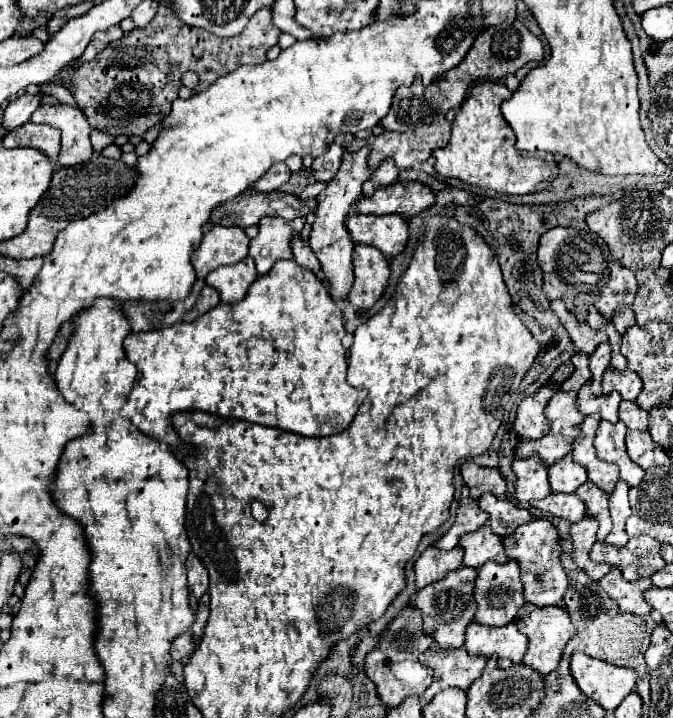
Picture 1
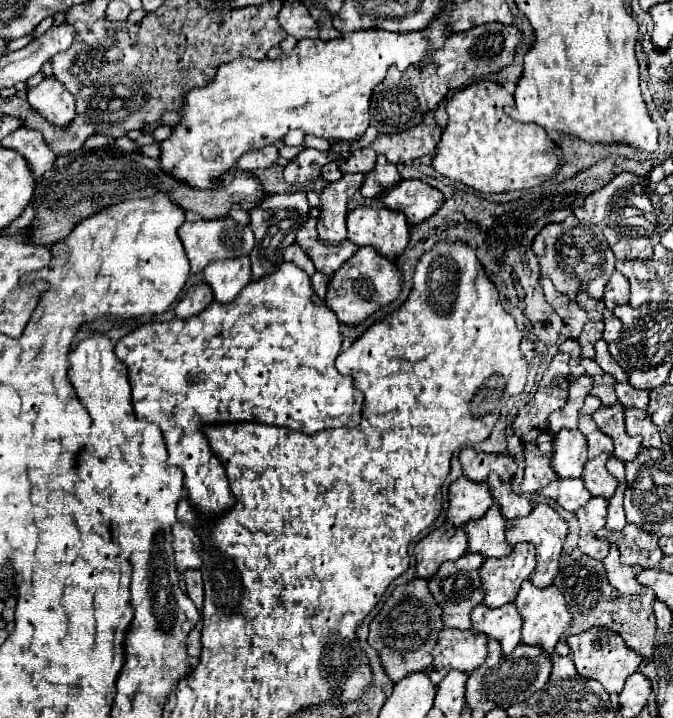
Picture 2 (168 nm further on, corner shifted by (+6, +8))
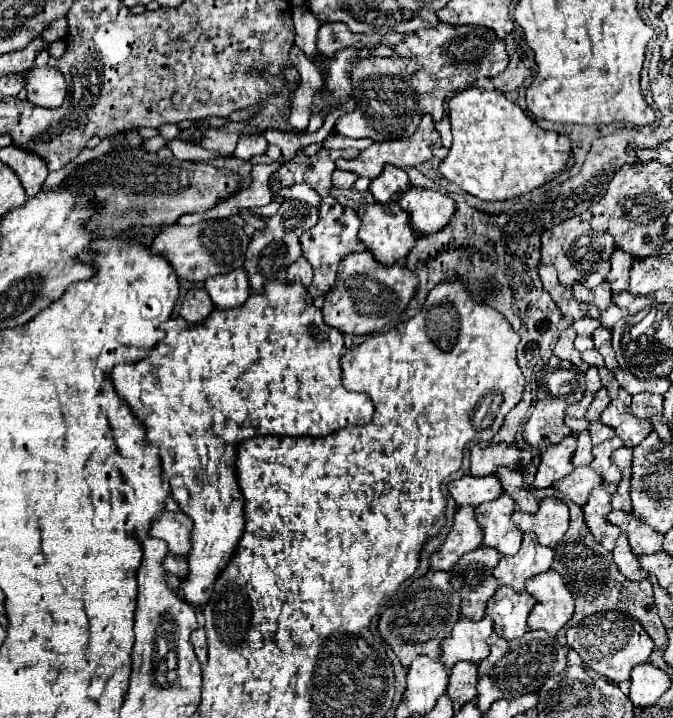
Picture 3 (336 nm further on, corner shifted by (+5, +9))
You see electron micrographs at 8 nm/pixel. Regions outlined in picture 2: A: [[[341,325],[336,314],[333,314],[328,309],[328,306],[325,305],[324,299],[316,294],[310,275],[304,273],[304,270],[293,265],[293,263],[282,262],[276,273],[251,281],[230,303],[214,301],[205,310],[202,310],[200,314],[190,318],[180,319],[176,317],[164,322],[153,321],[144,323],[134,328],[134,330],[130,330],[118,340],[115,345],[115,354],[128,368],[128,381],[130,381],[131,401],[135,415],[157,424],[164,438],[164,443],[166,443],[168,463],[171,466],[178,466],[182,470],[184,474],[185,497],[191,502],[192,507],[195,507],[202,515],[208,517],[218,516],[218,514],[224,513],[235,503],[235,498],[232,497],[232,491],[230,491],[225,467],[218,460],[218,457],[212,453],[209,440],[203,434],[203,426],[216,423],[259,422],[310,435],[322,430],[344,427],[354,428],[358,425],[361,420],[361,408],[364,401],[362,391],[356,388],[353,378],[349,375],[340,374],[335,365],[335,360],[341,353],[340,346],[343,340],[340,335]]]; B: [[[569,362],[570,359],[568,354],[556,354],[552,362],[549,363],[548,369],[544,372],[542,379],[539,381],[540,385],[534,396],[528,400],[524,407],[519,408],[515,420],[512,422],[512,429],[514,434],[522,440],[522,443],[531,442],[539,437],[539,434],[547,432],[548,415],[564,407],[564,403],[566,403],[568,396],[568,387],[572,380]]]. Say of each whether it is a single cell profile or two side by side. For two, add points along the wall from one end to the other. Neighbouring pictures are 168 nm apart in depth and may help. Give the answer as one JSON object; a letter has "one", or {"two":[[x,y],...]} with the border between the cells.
{"A":"one","B":"one"}

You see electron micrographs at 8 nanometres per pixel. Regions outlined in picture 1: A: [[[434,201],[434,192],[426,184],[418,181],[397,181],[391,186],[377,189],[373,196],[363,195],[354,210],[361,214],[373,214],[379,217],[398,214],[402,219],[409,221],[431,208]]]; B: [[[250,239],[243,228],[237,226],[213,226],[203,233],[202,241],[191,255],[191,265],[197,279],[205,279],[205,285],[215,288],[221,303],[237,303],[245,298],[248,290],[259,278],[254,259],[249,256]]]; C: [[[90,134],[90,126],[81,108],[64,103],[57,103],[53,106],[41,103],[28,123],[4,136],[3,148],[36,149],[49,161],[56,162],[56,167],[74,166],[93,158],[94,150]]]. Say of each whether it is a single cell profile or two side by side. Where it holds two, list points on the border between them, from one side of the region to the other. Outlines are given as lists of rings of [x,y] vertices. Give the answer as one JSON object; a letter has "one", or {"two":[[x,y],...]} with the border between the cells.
{"A":"one","B":{"two":[[248,255],[232,264],[218,265],[205,276],[205,279]]},"C":{"two":[[30,119],[33,123],[50,124],[58,130],[60,134],[60,148],[56,161]]}}

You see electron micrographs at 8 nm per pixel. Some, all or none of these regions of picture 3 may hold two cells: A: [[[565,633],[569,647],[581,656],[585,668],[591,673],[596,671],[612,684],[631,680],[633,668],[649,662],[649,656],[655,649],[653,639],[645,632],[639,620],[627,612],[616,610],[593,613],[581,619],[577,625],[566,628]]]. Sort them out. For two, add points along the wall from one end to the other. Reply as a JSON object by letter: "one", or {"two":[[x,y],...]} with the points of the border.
{"A":"one"}

